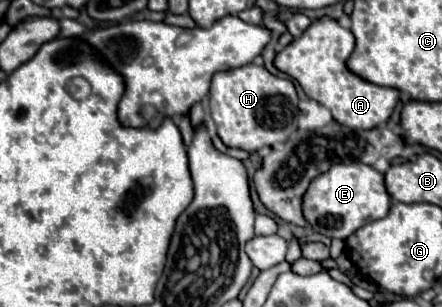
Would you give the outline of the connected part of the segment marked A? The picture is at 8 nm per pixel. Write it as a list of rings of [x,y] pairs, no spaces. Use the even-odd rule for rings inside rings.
[[[320,17],[312,21],[312,25],[302,33],[302,37],[294,39],[274,57],[276,69],[290,75],[300,83],[304,93],[330,109],[332,117],[340,121],[340,125],[348,125],[352,129],[372,129],[380,123],[386,123],[392,115],[400,93],[390,87],[380,87],[360,79],[350,73],[346,67],[346,59],[354,51],[354,35],[350,29],[344,29],[332,17]]]

